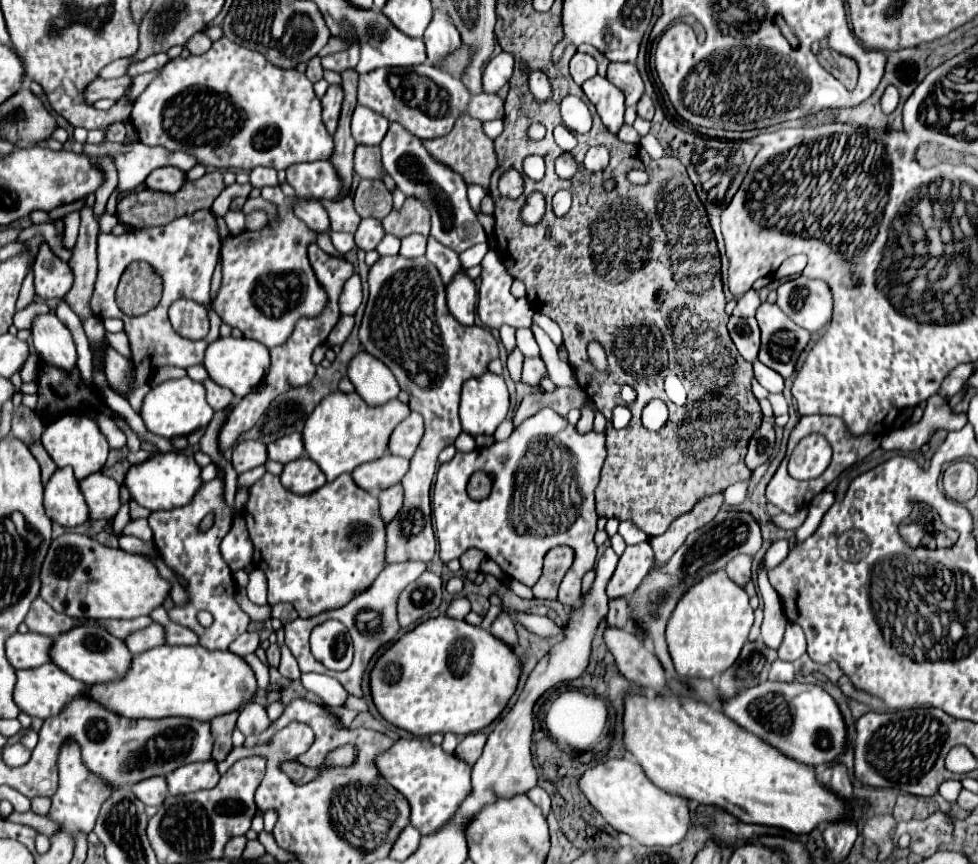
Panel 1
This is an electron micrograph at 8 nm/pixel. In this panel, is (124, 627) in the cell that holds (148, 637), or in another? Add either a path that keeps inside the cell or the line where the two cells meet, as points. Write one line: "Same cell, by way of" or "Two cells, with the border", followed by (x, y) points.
Two cells, with the border (124, 640), (125, 638), (127, 638), (128, 635), (131, 635), (134, 631), (146, 628), (147, 626), (150, 626), (154, 623)

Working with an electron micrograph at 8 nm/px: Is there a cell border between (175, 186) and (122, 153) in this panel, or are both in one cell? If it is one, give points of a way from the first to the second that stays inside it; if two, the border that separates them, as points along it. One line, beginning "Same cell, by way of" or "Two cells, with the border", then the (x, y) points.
Two cells, with the border (144, 186), (147, 176), (153, 170), (158, 170), (165, 166), (174, 166), (184, 170), (186, 173)

